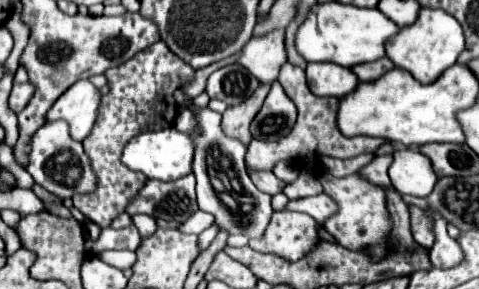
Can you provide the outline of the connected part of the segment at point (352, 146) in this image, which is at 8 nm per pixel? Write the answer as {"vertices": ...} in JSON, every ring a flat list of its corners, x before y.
{"vertices":[[284,64,280,68,278,82,282,84,284,92,288,98,296,104,298,108,298,118,294,128,290,130,288,136,276,140,276,142,264,142,264,140,252,140,246,152,246,164,256,170,272,170,280,160,288,160,300,168,310,168,314,176,322,176,324,166,320,162,322,156,332,156,332,158,354,158,360,154,374,152,378,146,386,144,386,140,370,140,368,136,354,136,346,138,338,126,336,126,336,110,338,110,338,98,326,98,326,96,314,96,306,84,306,74,302,68,296,68,292,64]]}

